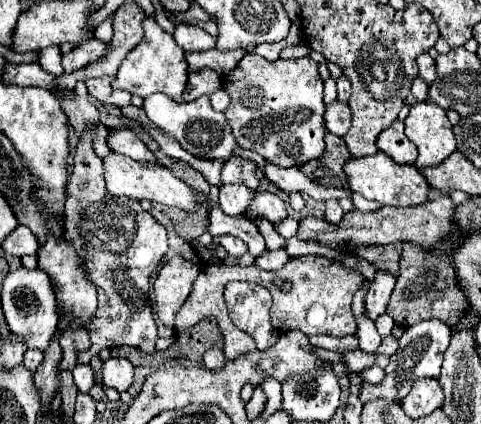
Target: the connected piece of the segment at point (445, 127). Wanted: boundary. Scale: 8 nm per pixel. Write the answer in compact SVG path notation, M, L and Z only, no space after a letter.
M418 102L406 118L406 136L418 148L414 166L428 168L440 164L456 150L456 138L446 112L430 102Z

